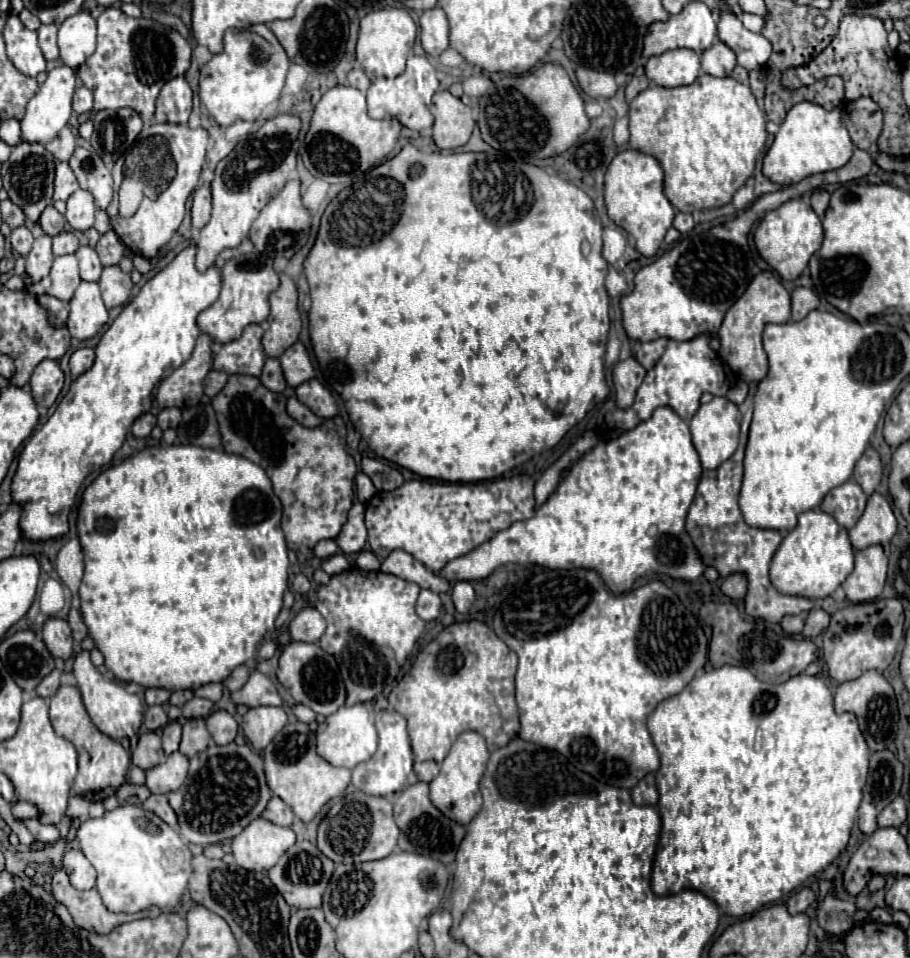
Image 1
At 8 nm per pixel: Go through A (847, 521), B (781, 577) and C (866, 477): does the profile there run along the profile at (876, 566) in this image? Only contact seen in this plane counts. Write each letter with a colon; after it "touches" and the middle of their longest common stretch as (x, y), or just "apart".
A: apart
B: touches (851, 572)
C: apart

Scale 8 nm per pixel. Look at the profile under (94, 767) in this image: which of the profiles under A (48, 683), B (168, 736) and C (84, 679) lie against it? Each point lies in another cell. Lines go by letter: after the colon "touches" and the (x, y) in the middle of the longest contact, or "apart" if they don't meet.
A: touches (55, 692)
B: apart
C: touches (90, 717)

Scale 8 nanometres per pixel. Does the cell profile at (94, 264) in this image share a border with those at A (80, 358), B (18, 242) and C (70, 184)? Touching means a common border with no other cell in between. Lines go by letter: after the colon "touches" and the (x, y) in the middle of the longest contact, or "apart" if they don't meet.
A: apart
B: apart
C: apart

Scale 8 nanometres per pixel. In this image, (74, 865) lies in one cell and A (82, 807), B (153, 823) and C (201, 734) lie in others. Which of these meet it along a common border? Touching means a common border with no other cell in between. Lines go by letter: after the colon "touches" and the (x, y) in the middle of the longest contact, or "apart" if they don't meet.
A: apart
B: touches (91, 864)
C: apart

